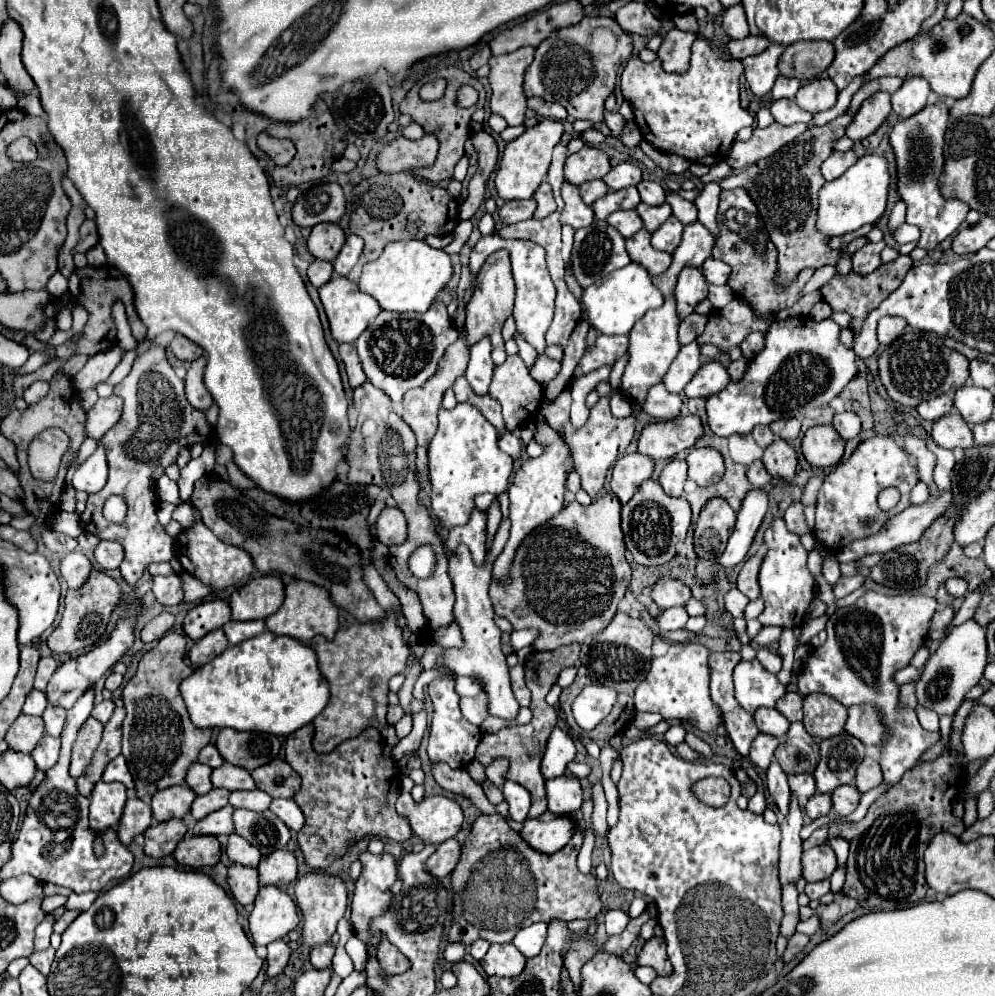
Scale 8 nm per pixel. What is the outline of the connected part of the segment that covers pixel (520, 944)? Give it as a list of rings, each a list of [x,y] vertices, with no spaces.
[[[532,923],[530,927],[522,927],[516,937],[514,937],[514,945],[526,955],[526,957],[536,957],[544,945],[546,939],[546,923]]]

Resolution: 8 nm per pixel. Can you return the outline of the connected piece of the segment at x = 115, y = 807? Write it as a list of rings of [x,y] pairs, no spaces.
[[[96,783],[90,795],[90,827],[94,831],[104,831],[108,827],[116,829],[126,803],[126,787],[122,783]]]

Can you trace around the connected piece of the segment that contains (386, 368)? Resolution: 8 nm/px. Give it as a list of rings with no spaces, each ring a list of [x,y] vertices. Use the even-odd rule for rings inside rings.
[[[434,301],[426,313],[380,311],[380,315],[358,337],[356,349],[370,383],[380,387],[392,399],[396,413],[400,413],[404,393],[412,387],[424,385],[424,381],[436,373],[440,357],[456,339],[458,331],[446,313],[446,305]]]

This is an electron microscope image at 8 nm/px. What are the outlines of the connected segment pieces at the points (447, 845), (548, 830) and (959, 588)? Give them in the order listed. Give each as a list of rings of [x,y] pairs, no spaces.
[[[456,839],[444,841],[442,845],[438,845],[436,853],[430,855],[428,859],[428,871],[432,871],[432,875],[436,877],[448,877],[454,867],[458,865],[460,859],[460,843]]]
[[[542,813],[536,819],[526,819],[520,837],[540,853],[556,853],[562,849],[574,831],[574,823],[566,815]]]
[[[948,579],[946,581],[946,591],[952,595],[952,597],[964,597],[966,595],[966,581],[964,579]]]

